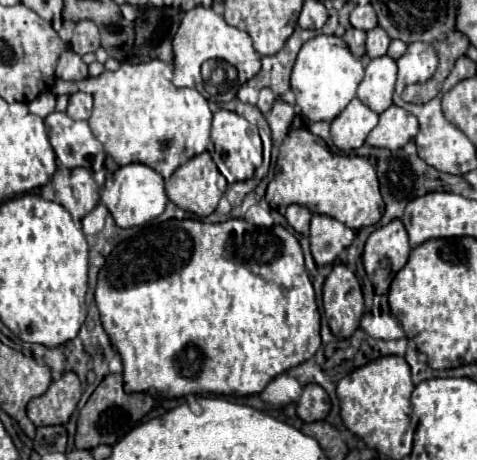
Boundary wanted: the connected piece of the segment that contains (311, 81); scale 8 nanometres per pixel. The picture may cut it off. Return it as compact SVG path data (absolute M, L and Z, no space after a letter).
M316 35L300 49L292 69L292 91L302 115L310 121L332 121L354 99L356 89L364 77L364 67L354 57L348 45L336 35Z

